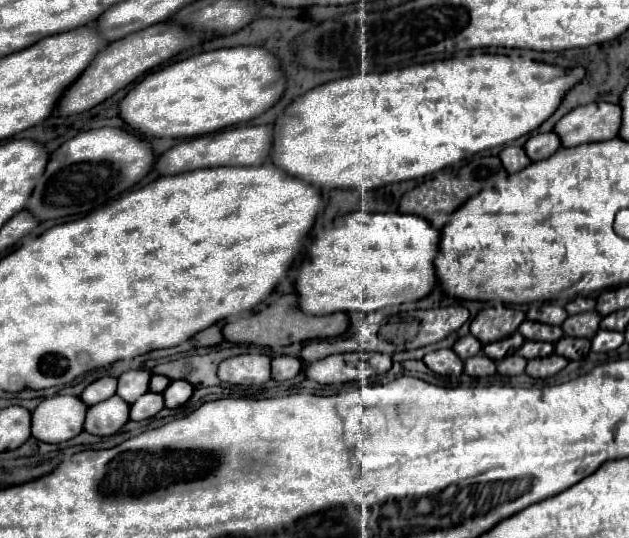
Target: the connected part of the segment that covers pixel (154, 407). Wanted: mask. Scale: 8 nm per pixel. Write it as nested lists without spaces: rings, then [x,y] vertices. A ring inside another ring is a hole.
[[[148,391],[148,393],[142,395],[136,403],[130,405],[130,419],[132,419],[132,421],[150,419],[150,417],[154,417],[162,407],[164,407],[162,395]]]

